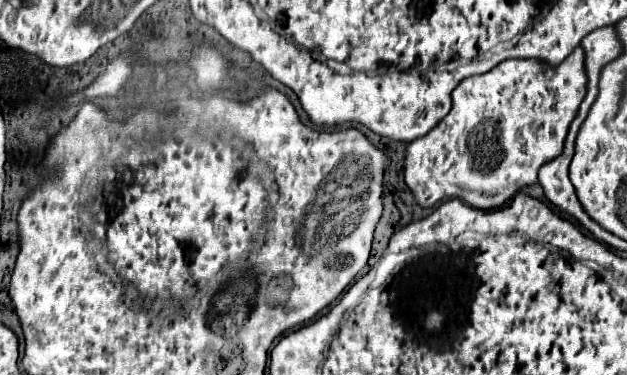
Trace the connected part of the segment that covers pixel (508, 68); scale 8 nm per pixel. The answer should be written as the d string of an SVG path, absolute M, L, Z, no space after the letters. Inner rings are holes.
M576 47L558 67L548 67L534 59L510 59L488 73L468 77L452 91L450 113L428 135L406 147L404 181L422 207L434 207L438 201L458 197L478 209L498 209L522 185L536 183L540 165L562 153L568 127L584 95L586 71L582 47Z

